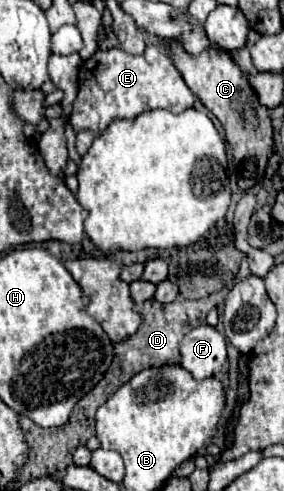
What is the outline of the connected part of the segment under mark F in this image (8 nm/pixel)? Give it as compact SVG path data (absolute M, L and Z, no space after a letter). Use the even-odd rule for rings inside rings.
M200 324L180 340L182 366L198 380L214 376L226 362L226 338L216 326Z

